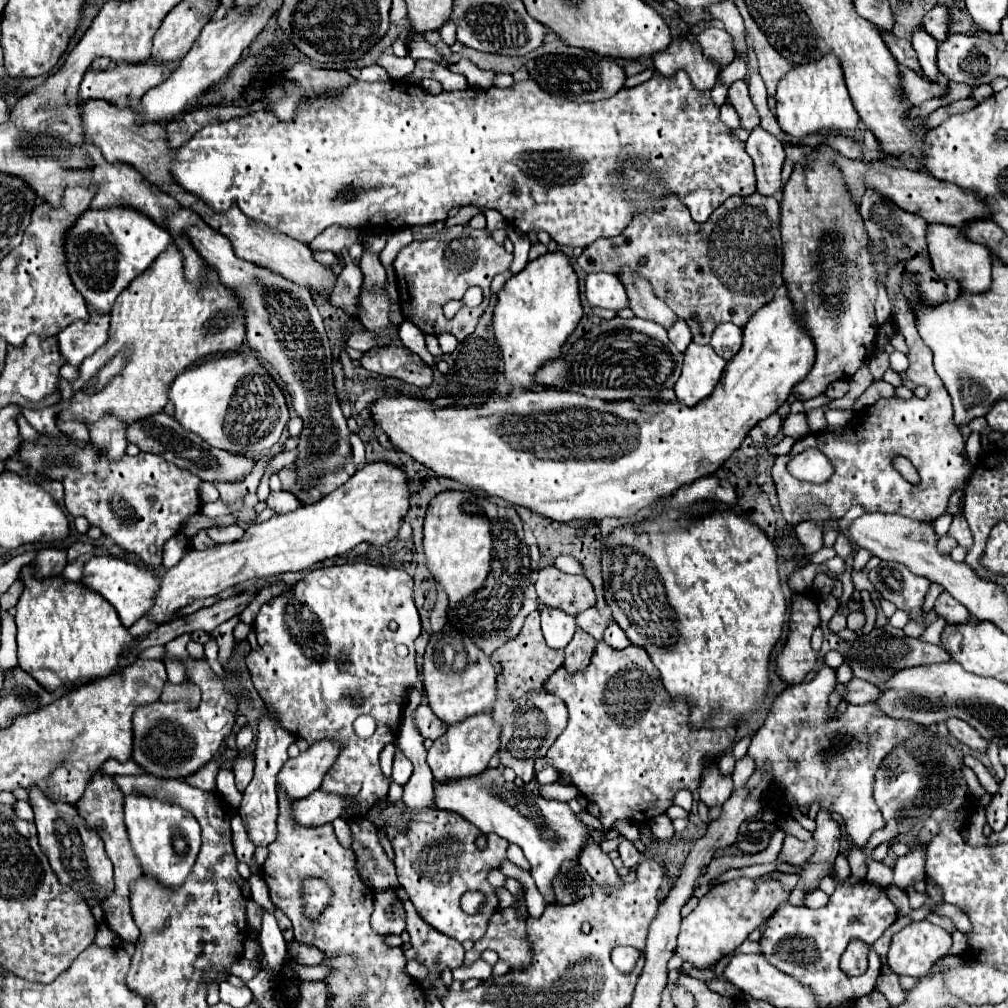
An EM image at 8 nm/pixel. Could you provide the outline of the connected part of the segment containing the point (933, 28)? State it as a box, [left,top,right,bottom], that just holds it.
[921,5,951,43]

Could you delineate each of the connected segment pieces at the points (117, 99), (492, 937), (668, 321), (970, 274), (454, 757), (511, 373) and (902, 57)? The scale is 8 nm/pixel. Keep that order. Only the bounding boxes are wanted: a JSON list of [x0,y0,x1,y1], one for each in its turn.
[[79,63,177,107],[465,905,531,969],[617,267,677,329],[927,223,991,291],[427,711,501,781],[493,253,581,389],[881,31,923,75]]

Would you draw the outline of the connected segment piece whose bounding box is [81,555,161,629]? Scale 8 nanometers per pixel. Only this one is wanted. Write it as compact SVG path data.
M93 557L87 565L85 565L85 575L81 579L83 585L87 585L89 589L101 593L115 609L117 615L121 619L121 623L129 629L137 619L145 617L149 613L149 607L153 607L153 599L157 597L159 591L159 577L153 573L153 569L149 571L147 567L139 567L135 563L117 559L117 557Z

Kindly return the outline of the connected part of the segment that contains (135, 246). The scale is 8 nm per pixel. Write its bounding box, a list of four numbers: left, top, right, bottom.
[67,207,171,313]

